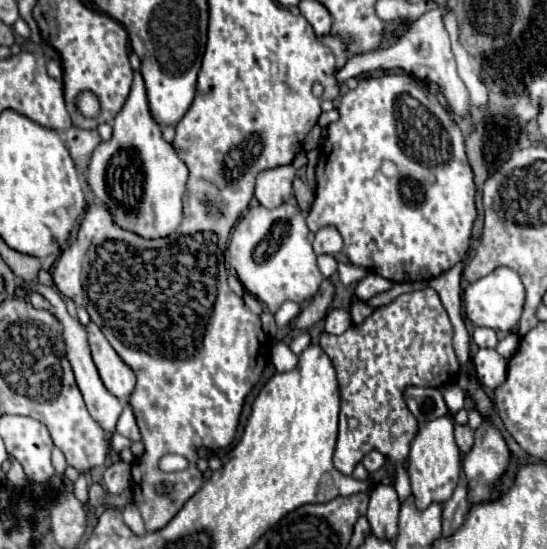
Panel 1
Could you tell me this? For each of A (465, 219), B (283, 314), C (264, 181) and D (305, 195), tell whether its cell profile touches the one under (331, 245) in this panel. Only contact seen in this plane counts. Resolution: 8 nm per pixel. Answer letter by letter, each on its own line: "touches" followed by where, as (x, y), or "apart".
A: touches (338, 233)
B: apart
C: apart
D: apart

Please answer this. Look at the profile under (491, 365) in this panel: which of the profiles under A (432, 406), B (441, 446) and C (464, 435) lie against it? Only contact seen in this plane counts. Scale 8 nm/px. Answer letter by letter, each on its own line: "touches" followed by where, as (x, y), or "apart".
A: apart
B: apart
C: apart

